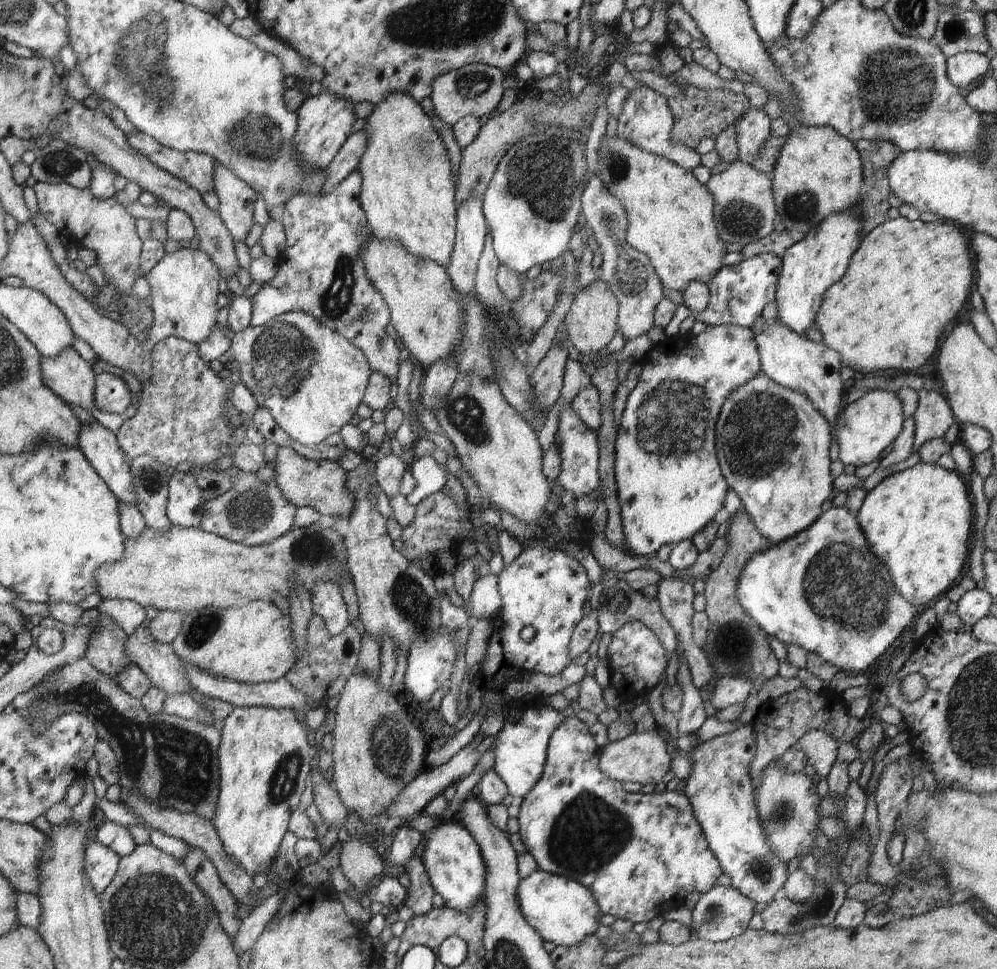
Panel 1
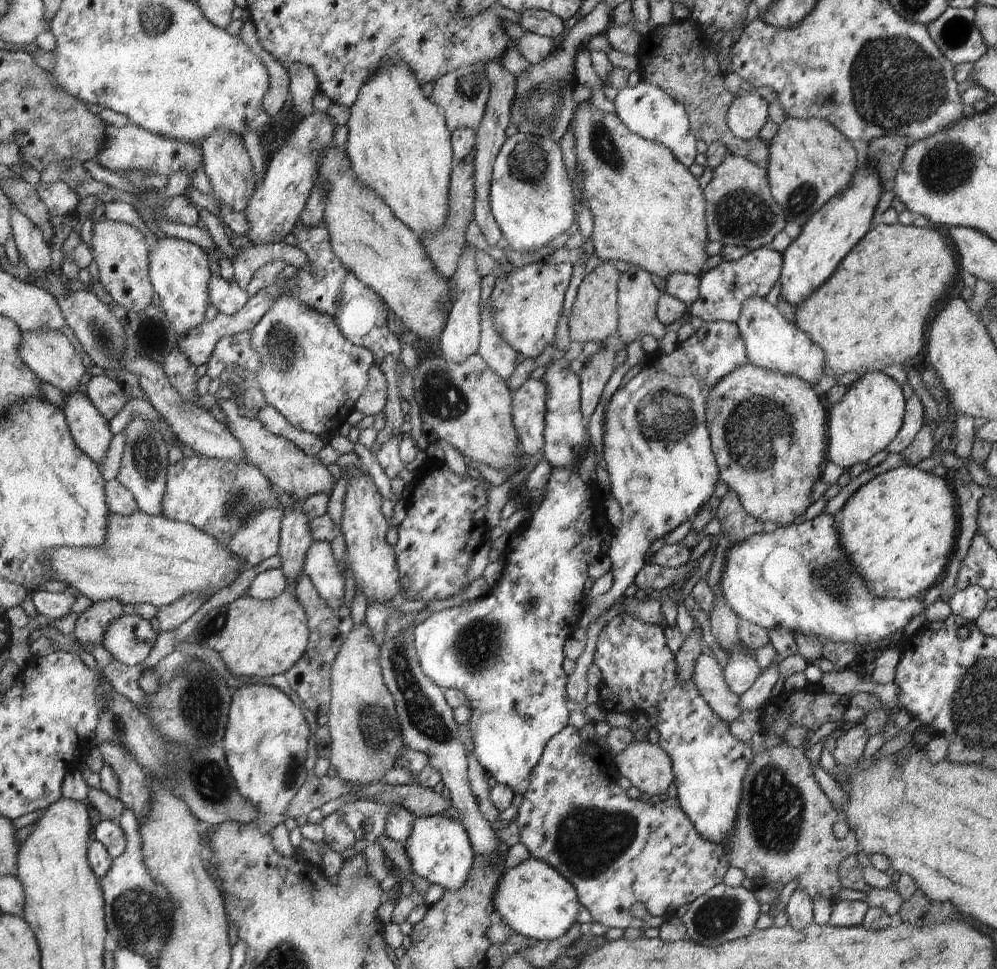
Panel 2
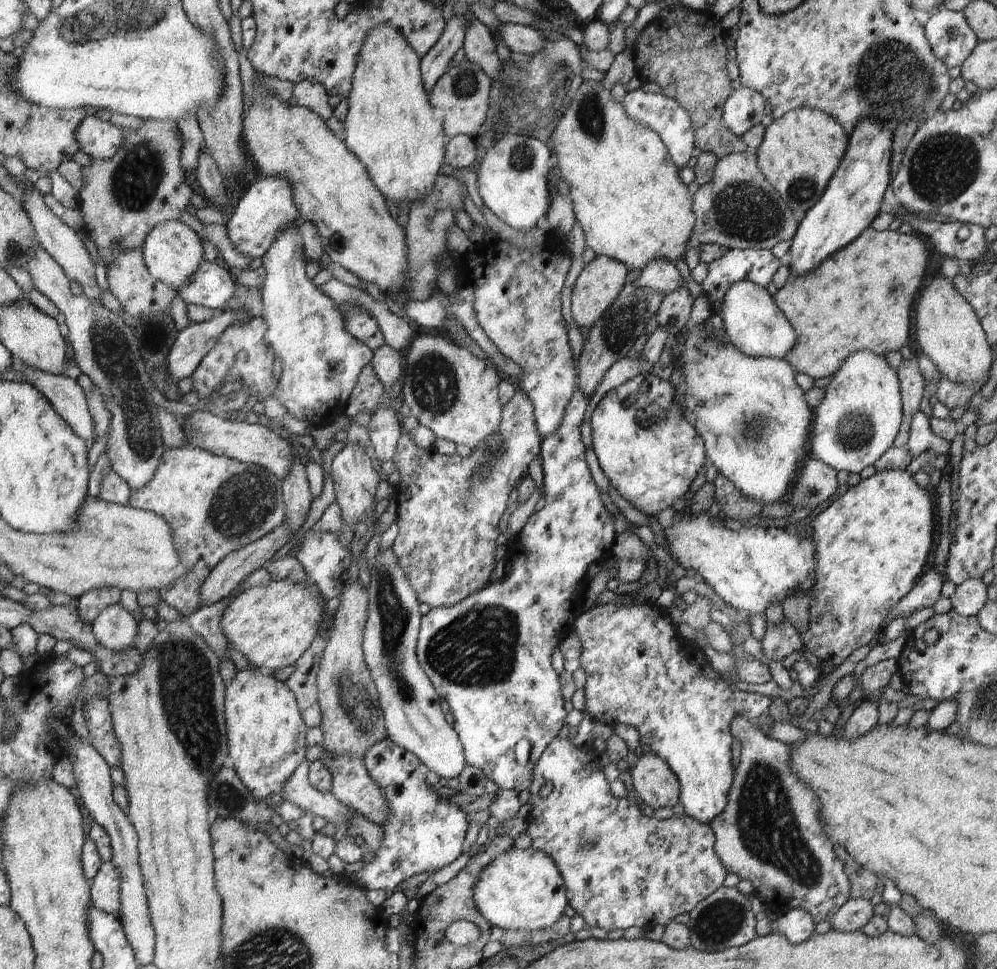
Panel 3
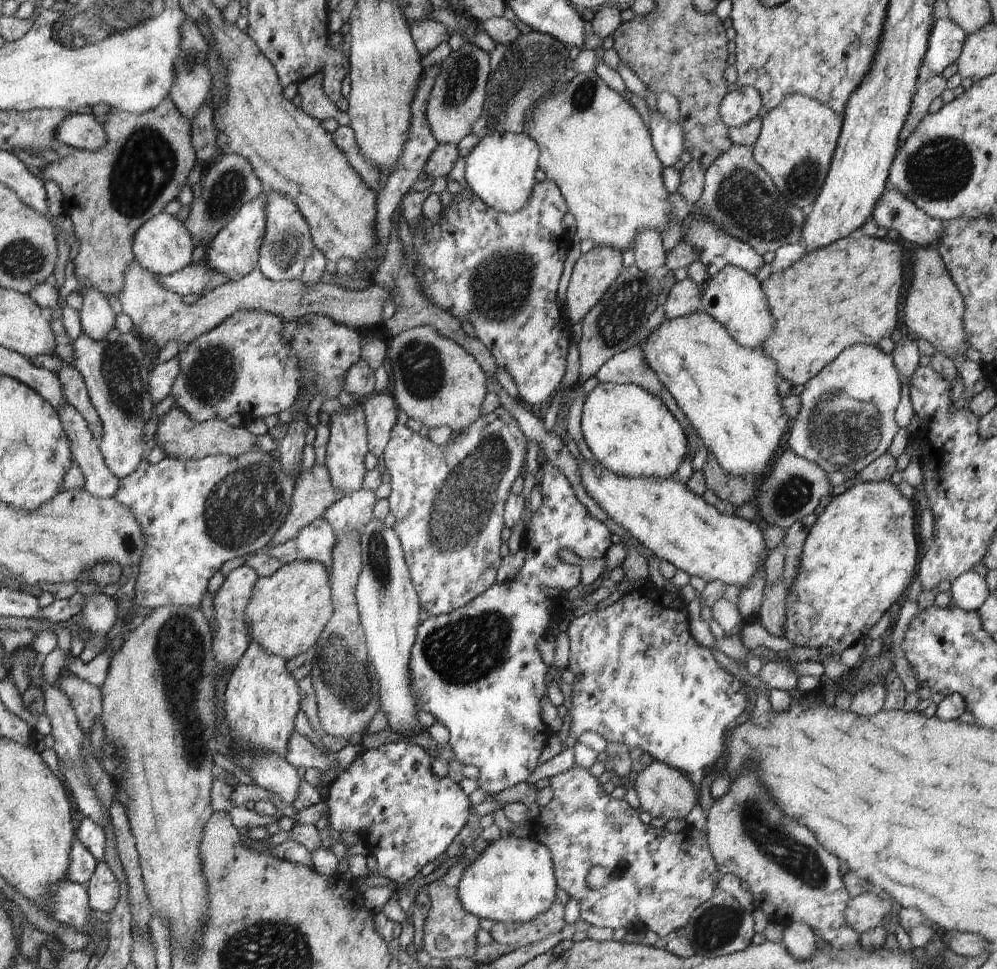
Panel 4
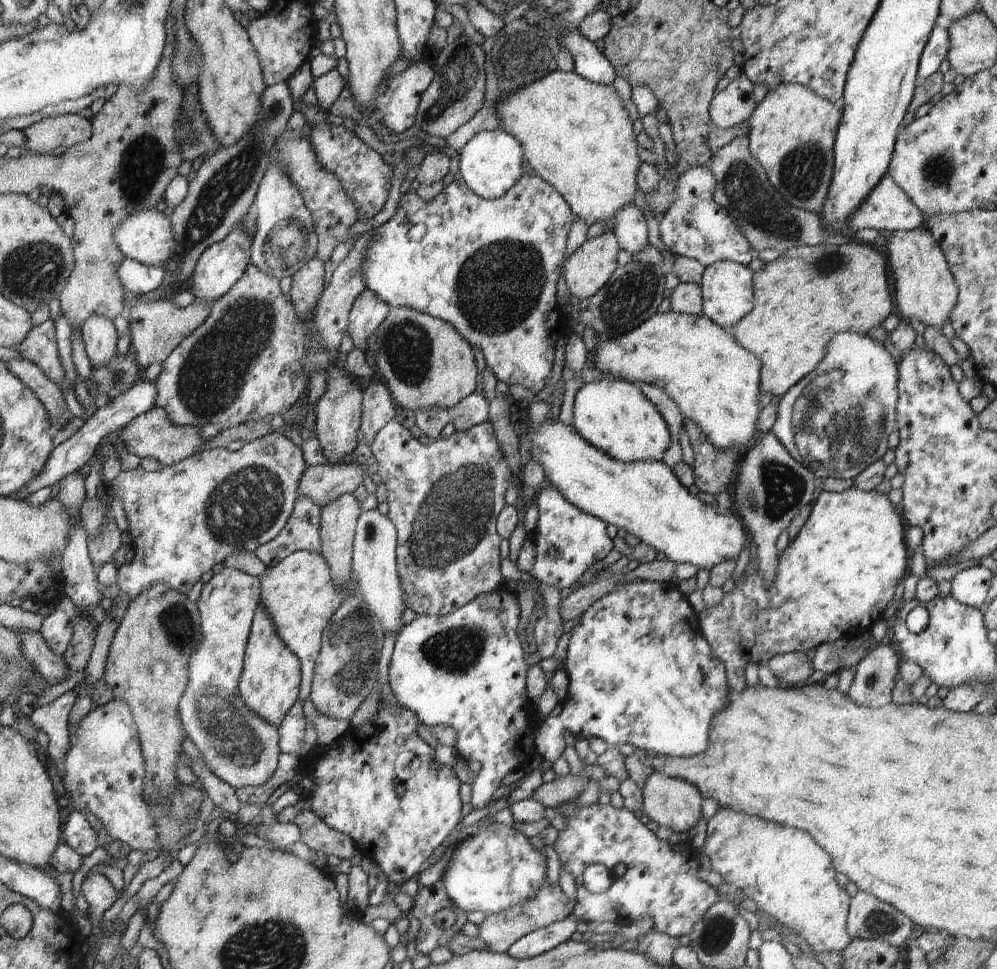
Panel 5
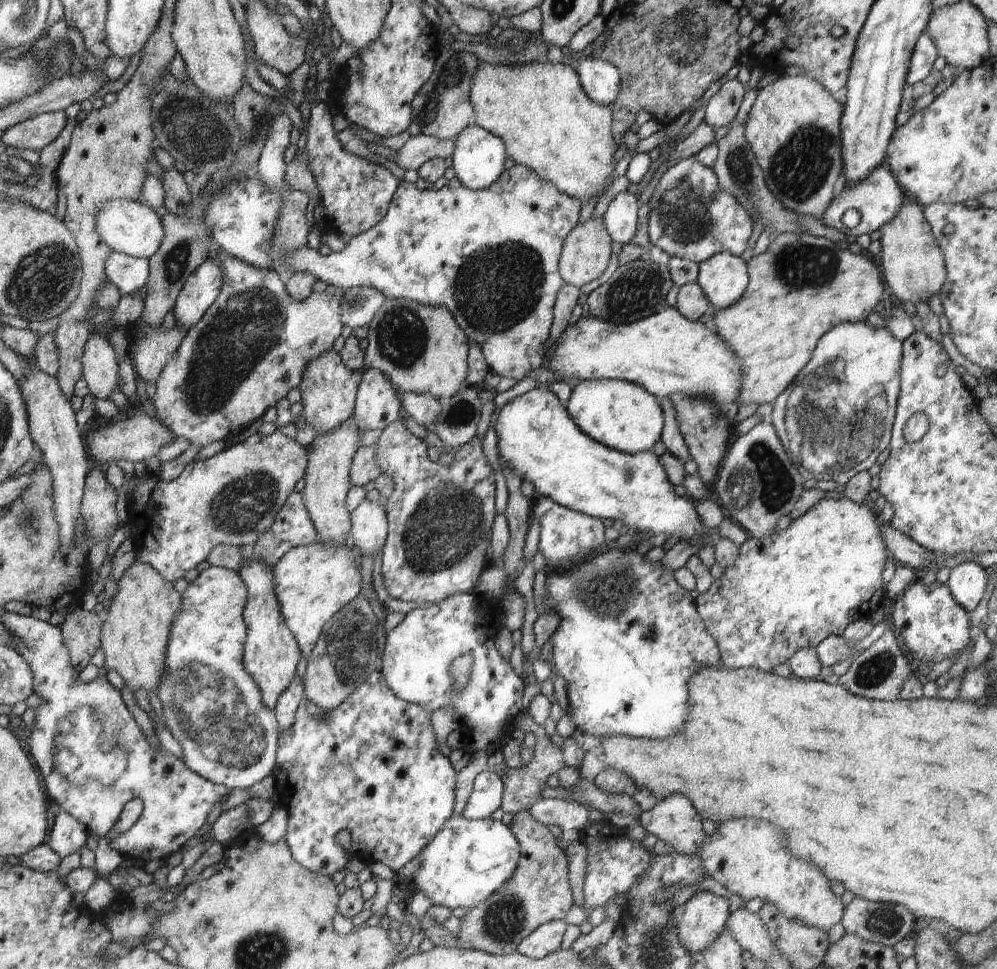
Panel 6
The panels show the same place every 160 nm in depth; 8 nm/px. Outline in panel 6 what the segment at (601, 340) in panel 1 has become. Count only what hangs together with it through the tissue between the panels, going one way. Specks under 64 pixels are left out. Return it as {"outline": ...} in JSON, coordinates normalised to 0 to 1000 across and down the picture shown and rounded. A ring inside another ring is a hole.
{"outline":[[[604,224],[592,225],[580,230],[566,247],[561,266],[561,282],[567,292],[590,299],[605,288],[605,282],[610,277],[614,262],[614,247],[608,237]]]}

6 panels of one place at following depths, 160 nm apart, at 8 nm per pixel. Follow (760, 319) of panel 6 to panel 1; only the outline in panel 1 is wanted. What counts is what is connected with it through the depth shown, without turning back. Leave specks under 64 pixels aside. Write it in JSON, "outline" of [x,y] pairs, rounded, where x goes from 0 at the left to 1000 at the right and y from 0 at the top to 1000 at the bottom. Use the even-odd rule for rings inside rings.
{"outline":[[[902,223],[889,226],[865,244],[862,252],[847,287],[834,293],[825,303],[815,336],[824,346],[825,354],[841,363],[845,378],[854,380],[861,389],[919,382],[939,365],[947,335],[959,327],[973,308],[978,277],[972,247],[953,229],[927,230]]]}

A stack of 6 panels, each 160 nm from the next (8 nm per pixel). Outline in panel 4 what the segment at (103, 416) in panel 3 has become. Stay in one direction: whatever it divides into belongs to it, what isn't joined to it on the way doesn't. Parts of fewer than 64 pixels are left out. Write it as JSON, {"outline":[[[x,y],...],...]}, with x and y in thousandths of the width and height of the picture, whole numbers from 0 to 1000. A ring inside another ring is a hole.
{"outline":[[[62,375],[60,382],[54,385],[61,396],[65,415],[72,418],[86,432],[94,452],[100,456],[103,438],[97,423],[90,413],[82,387],[68,375]]]}

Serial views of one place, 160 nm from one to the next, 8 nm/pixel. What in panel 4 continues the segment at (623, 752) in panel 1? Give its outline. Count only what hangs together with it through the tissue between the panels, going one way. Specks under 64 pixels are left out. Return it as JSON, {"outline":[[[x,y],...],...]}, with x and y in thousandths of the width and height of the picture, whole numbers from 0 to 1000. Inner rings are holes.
{"outline":[[[656,784],[652,789],[641,797],[637,807],[639,821],[642,825],[642,837],[650,838],[654,844],[688,844],[690,839],[701,828],[699,813],[682,794],[676,793],[667,786]]]}

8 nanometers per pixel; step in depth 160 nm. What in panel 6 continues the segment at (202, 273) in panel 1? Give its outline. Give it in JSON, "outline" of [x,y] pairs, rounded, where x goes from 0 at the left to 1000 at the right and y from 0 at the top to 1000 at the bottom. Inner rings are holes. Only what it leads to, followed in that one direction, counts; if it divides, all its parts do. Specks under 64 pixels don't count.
{"outline":[[[110,205],[97,219],[96,237],[102,250],[113,259],[136,266],[150,266],[156,262],[164,246],[163,231],[156,217],[128,205]]]}

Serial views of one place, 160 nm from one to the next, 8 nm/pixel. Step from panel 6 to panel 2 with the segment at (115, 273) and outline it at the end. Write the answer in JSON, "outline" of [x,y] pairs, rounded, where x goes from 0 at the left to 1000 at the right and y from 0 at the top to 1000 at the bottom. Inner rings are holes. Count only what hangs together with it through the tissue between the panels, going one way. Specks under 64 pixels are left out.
{"outline":[[[212,283],[210,287],[208,307],[210,314],[217,316],[221,323],[228,325],[239,322],[251,310],[249,302],[241,297],[237,290],[215,283]]]}

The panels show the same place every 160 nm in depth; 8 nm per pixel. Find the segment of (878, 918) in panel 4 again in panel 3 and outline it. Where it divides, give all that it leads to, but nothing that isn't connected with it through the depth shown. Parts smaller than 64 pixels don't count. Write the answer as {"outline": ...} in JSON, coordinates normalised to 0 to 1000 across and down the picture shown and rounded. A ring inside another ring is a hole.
{"outline":[[[852,927],[838,942],[832,950],[840,961],[864,961],[877,945],[875,932],[871,928]]]}

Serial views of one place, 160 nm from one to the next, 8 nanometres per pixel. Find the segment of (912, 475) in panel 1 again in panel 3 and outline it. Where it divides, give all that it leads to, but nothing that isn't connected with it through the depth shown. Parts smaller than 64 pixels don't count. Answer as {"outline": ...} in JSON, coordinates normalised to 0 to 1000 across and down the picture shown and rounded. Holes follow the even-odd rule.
{"outline":[[[881,486],[874,492],[864,495],[862,499],[853,503],[845,513],[837,516],[836,520],[826,528],[818,531],[812,541],[812,551],[815,554],[817,588],[814,611],[812,611],[811,624],[811,650],[803,654],[805,667],[820,678],[827,692],[839,690],[857,671],[876,665],[883,659],[889,637],[899,626],[901,621],[917,607],[922,594],[927,590],[933,566],[935,566],[935,547],[937,547],[937,529],[940,521],[937,521],[929,504],[924,504],[915,494],[915,489],[907,486]]]}

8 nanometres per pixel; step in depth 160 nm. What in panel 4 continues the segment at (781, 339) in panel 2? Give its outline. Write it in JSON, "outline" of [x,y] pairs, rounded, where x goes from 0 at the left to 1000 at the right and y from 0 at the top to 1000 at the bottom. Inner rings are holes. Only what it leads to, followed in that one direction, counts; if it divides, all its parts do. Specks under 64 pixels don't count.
{"outline":[[[727,275],[717,286],[711,286],[703,305],[704,321],[728,337],[730,345],[740,355],[760,360],[776,343],[776,327],[772,324],[770,311],[758,286],[739,275]]]}

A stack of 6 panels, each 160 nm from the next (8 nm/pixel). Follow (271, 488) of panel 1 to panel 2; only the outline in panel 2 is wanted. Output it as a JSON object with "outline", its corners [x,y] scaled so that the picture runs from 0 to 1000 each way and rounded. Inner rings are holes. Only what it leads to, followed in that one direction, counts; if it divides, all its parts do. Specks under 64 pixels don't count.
{"outline":[[[279,522],[254,529],[232,555],[230,567],[237,575],[245,577],[249,585],[279,572],[284,525]]]}

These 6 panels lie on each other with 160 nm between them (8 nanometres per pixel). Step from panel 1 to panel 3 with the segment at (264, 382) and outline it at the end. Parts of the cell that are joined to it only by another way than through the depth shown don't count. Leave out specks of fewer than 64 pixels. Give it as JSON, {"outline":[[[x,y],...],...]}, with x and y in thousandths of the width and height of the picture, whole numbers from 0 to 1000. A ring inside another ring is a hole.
{"outline":[[[297,231],[289,232],[276,241],[275,249],[263,265],[263,275],[267,279],[267,287],[262,297],[263,328],[268,334],[267,353],[276,361],[276,368],[281,369],[284,380],[277,402],[280,407],[279,413],[296,432],[306,436],[310,441],[319,442],[331,440],[345,427],[348,411],[359,392],[361,383],[372,376],[374,361],[346,340],[346,328],[339,316],[307,286],[308,269],[303,263],[304,249],[301,244]]]}

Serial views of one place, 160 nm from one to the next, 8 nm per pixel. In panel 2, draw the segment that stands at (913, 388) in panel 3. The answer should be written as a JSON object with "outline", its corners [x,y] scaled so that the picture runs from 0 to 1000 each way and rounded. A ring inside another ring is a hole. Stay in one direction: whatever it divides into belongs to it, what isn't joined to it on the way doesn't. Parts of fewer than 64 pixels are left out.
{"outline":[[[917,406],[911,413],[908,413],[908,426],[906,439],[899,452],[888,462],[892,467],[901,469],[915,456],[915,453],[925,442],[927,422],[923,411]]]}

